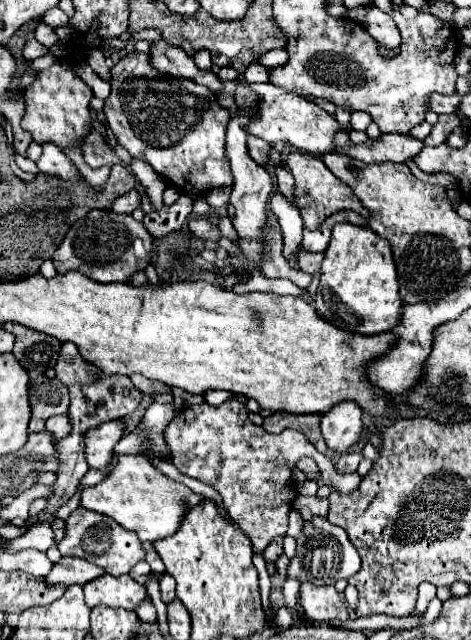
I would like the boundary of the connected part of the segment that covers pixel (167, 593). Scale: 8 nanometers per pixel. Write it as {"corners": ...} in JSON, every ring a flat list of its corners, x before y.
{"corners":[[164,572,160,576,160,592,162,592,162,600,164,602,172,602,174,600,174,578,168,572]]}

